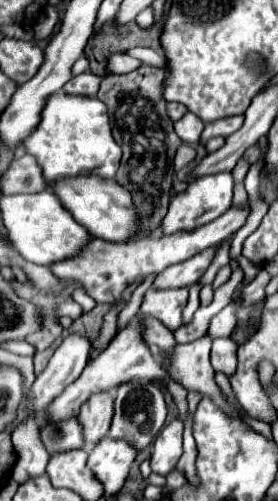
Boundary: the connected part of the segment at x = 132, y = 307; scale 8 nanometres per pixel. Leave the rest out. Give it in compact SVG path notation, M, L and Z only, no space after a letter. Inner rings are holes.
M152 274L148 276L145 281L136 288L135 292L133 292L129 302L125 305L125 308L119 314L119 324L117 333L120 332L125 326L127 322L131 320L131 318L139 311L139 308L142 303L142 299L146 293L146 291L152 286L153 281L156 275Z

